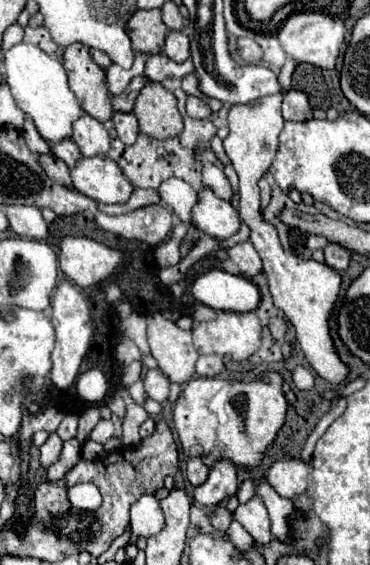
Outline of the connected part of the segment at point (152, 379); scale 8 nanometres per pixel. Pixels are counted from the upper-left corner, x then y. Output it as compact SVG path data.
M148 369L146 375L144 375L144 389L146 389L148 397L152 397L158 403L162 403L162 401L168 399L170 381L160 369Z

